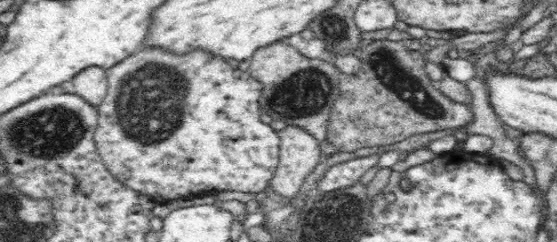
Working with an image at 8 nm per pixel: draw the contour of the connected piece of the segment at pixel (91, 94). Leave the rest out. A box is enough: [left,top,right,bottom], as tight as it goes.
[72,66,108,107]

